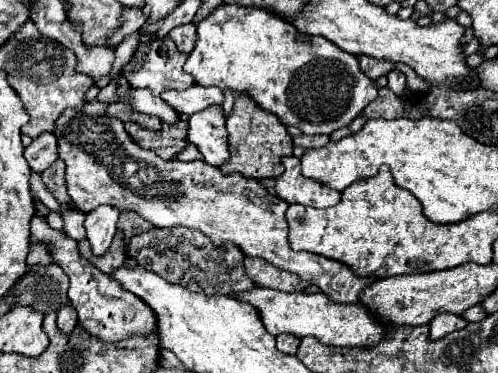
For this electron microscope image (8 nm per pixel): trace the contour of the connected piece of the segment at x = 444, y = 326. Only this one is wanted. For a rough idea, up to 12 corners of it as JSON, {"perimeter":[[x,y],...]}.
{"perimeter":[[438,314],[430,338],[438,340],[468,322],[456,314]]}

